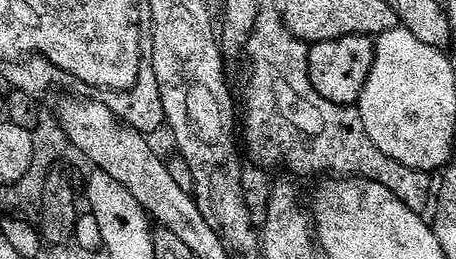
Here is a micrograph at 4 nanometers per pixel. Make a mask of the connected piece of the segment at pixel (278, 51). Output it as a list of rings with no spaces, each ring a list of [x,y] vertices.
[[[266,18],[253,28],[245,51],[246,57],[251,57],[251,79],[247,82],[243,102],[241,98],[241,132],[245,134],[252,160],[263,166],[284,162],[293,170],[327,170],[323,172],[335,176],[368,178],[377,184],[385,184],[385,188],[396,194],[409,209],[426,211],[433,198],[432,175],[385,156],[385,152],[381,152],[381,148],[369,140],[369,132],[365,132],[365,124],[361,124],[361,116],[354,105],[342,106],[333,100],[325,100],[325,96],[316,92],[307,71],[308,43],[294,38],[282,24],[277,24],[276,19],[274,22]]]

